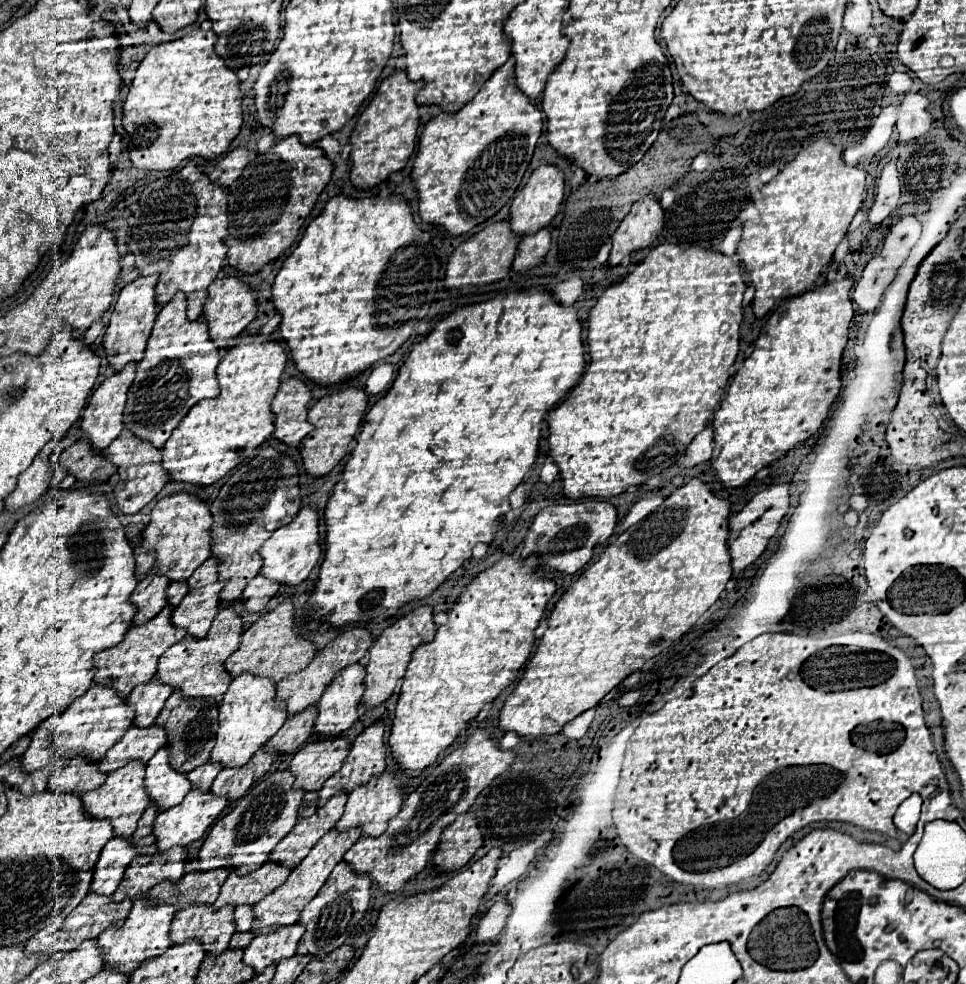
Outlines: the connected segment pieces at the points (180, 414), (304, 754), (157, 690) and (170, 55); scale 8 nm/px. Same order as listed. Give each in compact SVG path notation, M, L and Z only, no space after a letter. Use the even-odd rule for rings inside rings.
M182 292L176 294L168 304L164 304L158 312L154 330L150 334L146 354L138 362L136 380L134 386L128 390L128 402L124 408L124 426L132 430L138 438L152 440L154 446L162 448L162 444L170 438L172 430L180 424L180 420L186 416L186 412L204 398L216 398L218 396L218 378L216 378L216 366L220 362L220 348L214 340L208 338L208 324L206 320L188 320L186 316L186 296Z
M342 736L304 744L290 762L290 770L296 776L296 788L320 790L322 784L342 768L348 752L350 744Z
M152 678L150 682L136 686L132 690L132 694L128 696L128 702L136 710L134 724L150 726L156 720L158 712L162 710L164 702L170 698L172 692L174 692L174 688L168 686L168 684L160 684L158 678Z
M194 30L174 42L152 46L152 50L140 62L136 76L130 84L128 98L124 102L124 130L130 136L130 160L142 170L172 170L184 160L194 156L216 158L224 154L230 142L238 136L242 126L242 92L240 80L232 68L216 54L214 30Z

